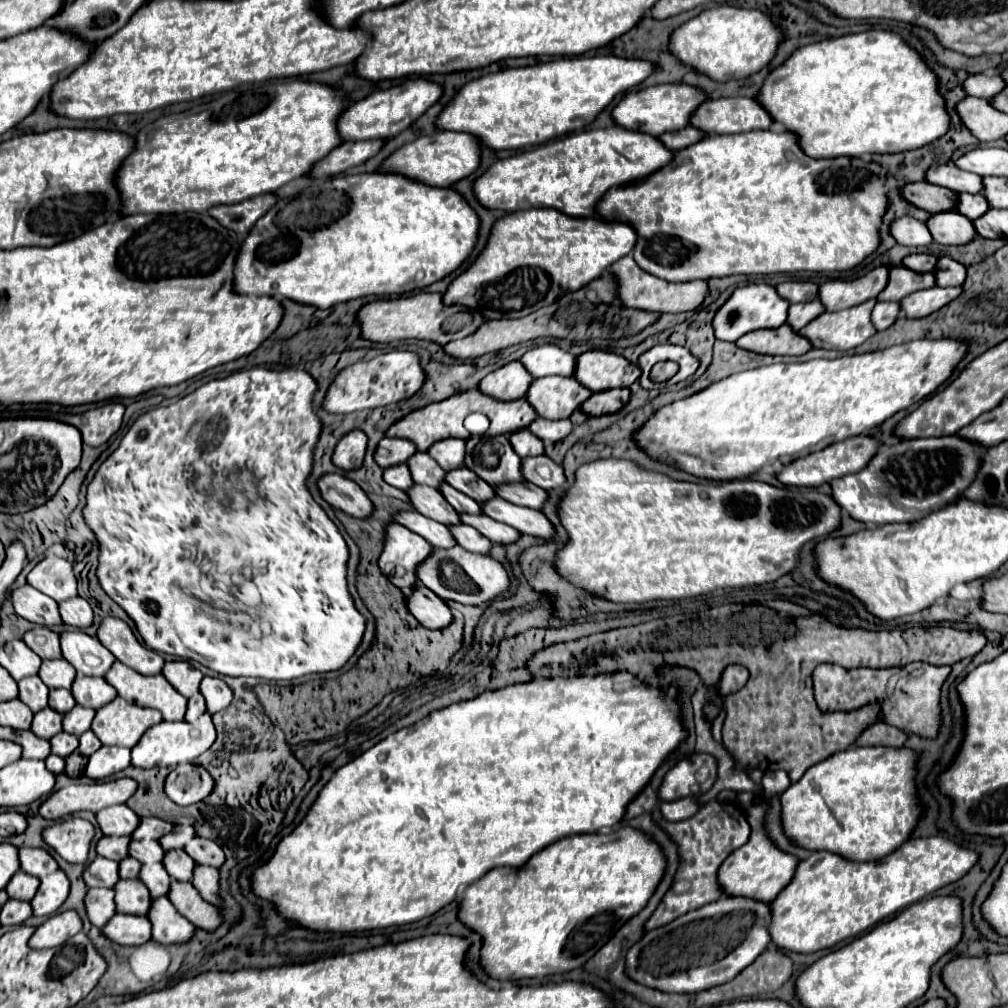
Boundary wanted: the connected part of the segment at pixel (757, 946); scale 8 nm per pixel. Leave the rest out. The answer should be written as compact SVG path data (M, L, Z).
M720 896L716 902L702 906L700 910L692 910L660 928L648 930L634 946L630 946L626 954L626 976L646 988L664 990L668 994L694 994L708 990L712 986L724 984L732 980L744 966L748 966L756 956L760 956L768 942L768 922L770 922L770 906L750 898L732 898Z

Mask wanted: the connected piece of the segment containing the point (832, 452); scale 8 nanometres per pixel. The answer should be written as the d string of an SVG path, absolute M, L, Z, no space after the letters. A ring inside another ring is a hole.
M854 436L848 438L844 442L836 442L820 452L808 454L804 458L798 458L796 462L790 462L786 466L782 466L780 472L776 472L778 482L782 482L784 486L804 486L804 488L818 488L824 482L830 482L834 478L842 478L844 474L854 474L856 470L862 470L868 464L868 458L872 458L872 454L876 454L876 450L880 448L880 442L876 442L870 436Z

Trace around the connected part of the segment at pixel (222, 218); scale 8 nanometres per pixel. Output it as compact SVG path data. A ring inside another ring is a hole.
M264 194L260 198L250 198L248 202L240 202L240 206L214 206L212 210L208 210L208 214L214 220L218 220L224 228L242 236L254 226L254 222L260 216L268 212L268 206L272 206L272 202L276 202L276 196Z

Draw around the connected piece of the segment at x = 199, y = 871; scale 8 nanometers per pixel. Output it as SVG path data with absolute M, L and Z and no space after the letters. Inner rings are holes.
M196 866L194 876L192 876L192 886L198 890L198 894L212 902L218 904L218 870L210 866Z

